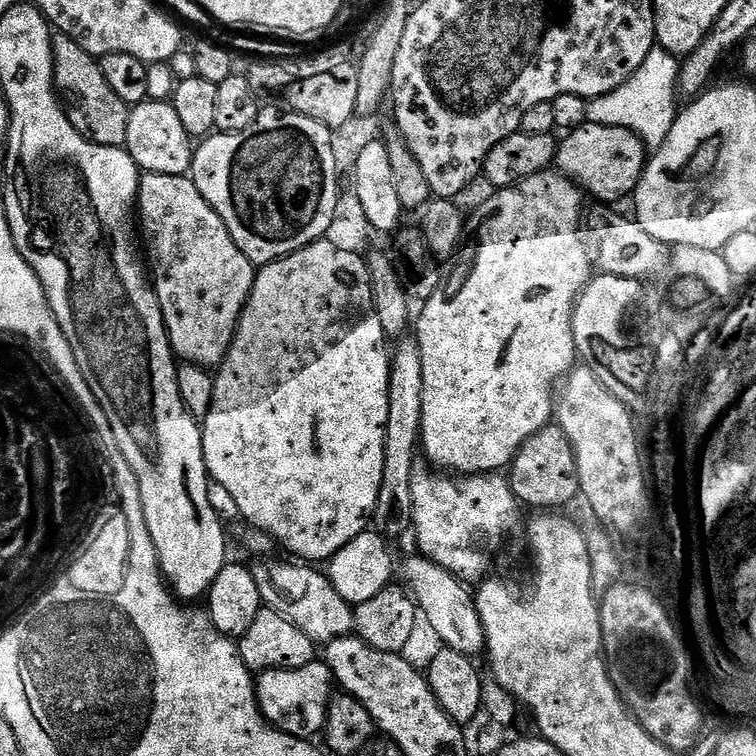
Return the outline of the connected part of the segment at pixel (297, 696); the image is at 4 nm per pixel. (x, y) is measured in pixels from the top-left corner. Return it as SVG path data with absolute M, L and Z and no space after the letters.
M313 662L301 668L266 668L259 673L255 681L256 700L260 704L260 713L269 724L281 728L286 734L301 738L316 738L324 731L328 722L328 706L334 699L334 677L331 668L324 662Z

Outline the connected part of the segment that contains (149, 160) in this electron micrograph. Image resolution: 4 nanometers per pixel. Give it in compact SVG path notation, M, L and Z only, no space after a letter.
M147 99L129 111L128 120L126 149L141 173L153 172L167 176L188 176L191 173L194 140L182 124L172 102Z

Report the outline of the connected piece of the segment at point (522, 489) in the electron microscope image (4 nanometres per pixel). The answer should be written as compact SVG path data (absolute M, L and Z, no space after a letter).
M549 426L521 446L512 458L510 483L519 503L540 508L536 510L560 510L563 504L581 495L576 455L559 427Z

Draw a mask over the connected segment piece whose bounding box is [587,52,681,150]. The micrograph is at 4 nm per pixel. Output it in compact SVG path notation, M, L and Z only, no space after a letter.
M653 52L626 83L608 95L593 97L587 103L589 123L618 126L638 134L647 149L664 144L678 115L676 96L679 93L679 59L665 52Z

